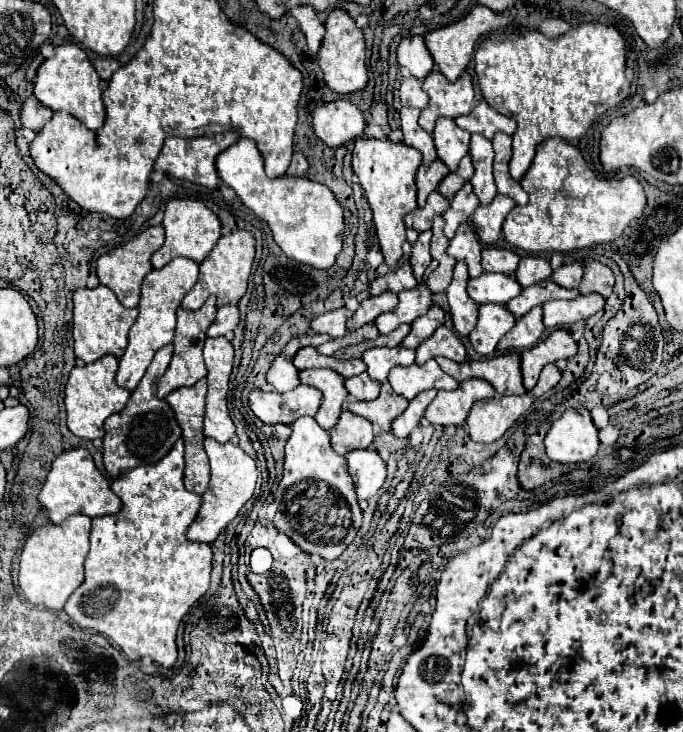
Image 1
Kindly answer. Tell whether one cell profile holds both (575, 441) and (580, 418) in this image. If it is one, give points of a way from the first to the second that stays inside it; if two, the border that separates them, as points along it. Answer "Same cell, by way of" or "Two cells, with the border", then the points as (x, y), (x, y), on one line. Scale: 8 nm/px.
Same cell, by way of (576, 430)

